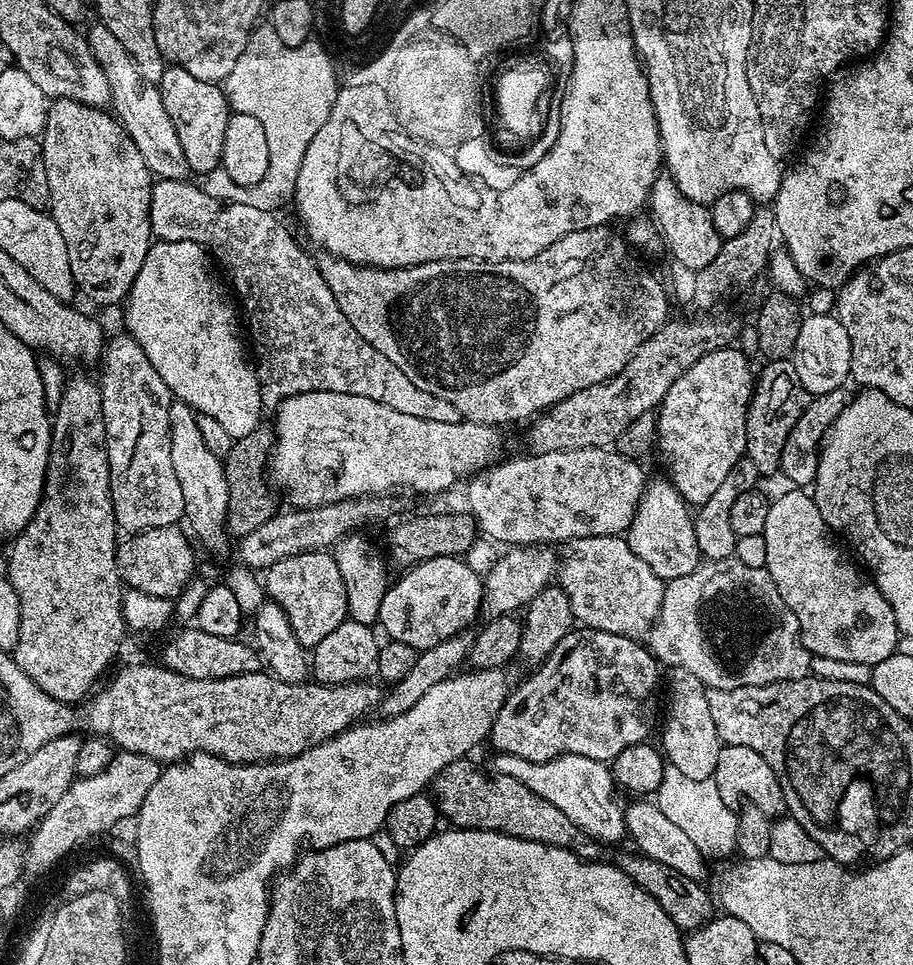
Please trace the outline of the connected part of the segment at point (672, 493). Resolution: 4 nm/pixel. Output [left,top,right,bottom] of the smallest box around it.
[626,478,701,581]

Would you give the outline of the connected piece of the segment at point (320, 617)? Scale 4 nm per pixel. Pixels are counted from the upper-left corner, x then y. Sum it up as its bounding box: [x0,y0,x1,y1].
[262,551,348,650]

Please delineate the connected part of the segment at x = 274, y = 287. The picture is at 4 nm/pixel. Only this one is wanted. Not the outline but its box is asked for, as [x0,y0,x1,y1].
[210,202,462,424]

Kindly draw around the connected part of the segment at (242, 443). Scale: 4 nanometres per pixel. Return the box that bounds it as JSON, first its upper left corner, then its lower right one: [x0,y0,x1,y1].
[223,426,278,538]

